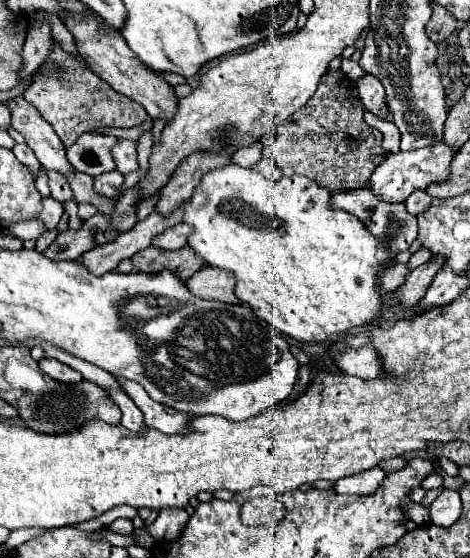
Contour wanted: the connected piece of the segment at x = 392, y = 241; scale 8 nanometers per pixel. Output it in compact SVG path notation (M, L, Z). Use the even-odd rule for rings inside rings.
M350 189L350 191L332 193L330 207L332 209L344 209L344 211L356 215L364 223L364 227L370 233L374 233L376 239L382 239L382 243L386 243L390 257L396 257L400 251L406 251L412 245L412 241L416 239L416 235L418 235L416 217L406 213L404 203L380 201L378 197L374 197L374 193L370 193L370 189Z

